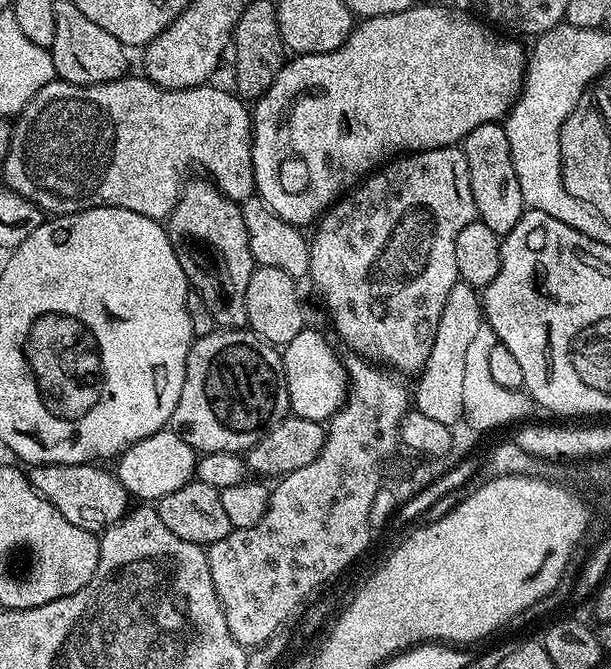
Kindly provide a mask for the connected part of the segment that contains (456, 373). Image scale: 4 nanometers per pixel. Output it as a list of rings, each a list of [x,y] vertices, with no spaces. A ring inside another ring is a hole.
[[[458,282],[446,298],[442,318],[438,318],[438,330],[434,334],[430,358],[419,373],[420,381],[416,388],[414,384],[415,411],[449,426],[456,426],[459,420],[465,419],[462,381],[466,378],[466,349],[470,347],[470,342],[478,335],[478,330],[484,323],[484,309],[477,289]]]

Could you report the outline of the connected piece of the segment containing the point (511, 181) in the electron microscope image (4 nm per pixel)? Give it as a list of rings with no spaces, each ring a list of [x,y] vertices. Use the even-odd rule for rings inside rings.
[[[503,123],[483,124],[470,130],[470,134],[462,141],[462,147],[466,154],[466,162],[470,166],[470,190],[474,190],[477,217],[486,226],[490,226],[490,230],[494,230],[503,238],[517,225],[526,208],[517,174],[514,173],[513,156],[510,154],[510,144]]]

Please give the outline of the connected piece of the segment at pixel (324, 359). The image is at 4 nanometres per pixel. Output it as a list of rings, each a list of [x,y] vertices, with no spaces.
[[[305,326],[290,342],[283,345],[284,377],[288,391],[291,415],[307,420],[327,422],[344,405],[348,397],[348,370],[343,359],[336,357],[334,349],[320,332]]]

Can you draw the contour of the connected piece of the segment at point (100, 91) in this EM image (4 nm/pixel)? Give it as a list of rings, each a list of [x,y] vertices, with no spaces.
[[[129,74],[120,80],[106,82],[105,84],[71,84],[65,80],[55,78],[48,85],[42,86],[33,98],[15,117],[11,125],[12,137],[6,158],[2,162],[4,168],[3,183],[13,188],[22,198],[34,202],[40,211],[52,216],[65,216],[91,208],[121,208],[134,210],[134,214],[142,214],[151,220],[167,221],[180,201],[184,185],[193,175],[192,168],[205,168],[207,179],[211,180],[220,191],[231,200],[243,202],[253,196],[256,190],[254,182],[254,166],[252,165],[252,113],[249,105],[241,97],[228,92],[224,88],[212,88],[211,83],[199,84],[197,88],[163,88],[143,75]]]

